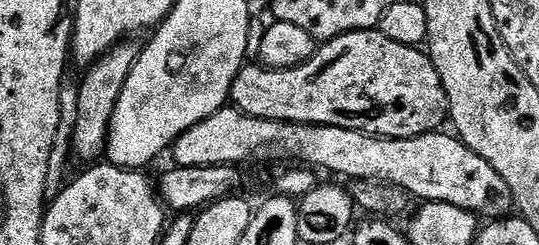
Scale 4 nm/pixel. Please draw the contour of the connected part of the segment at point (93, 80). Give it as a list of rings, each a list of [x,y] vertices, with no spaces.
[[[132,36],[117,43],[113,49],[86,67],[84,74],[87,75],[82,75],[79,84],[78,119],[71,140],[71,153],[76,159],[79,157],[83,164],[95,164],[104,157],[107,149],[107,129],[117,108],[117,100],[121,100],[121,88],[125,88],[125,80],[129,80],[129,72],[133,72],[133,64],[144,48],[144,43],[138,42],[139,40]]]

